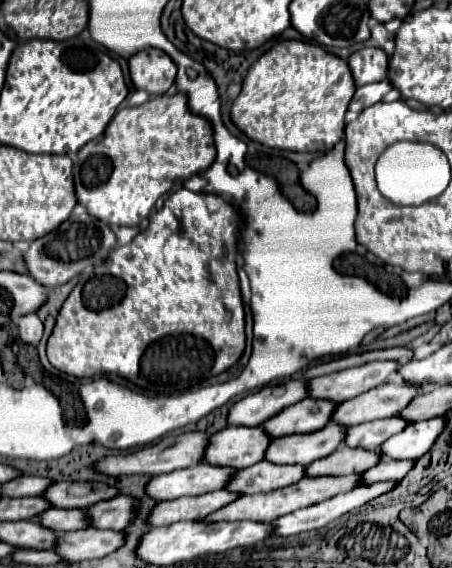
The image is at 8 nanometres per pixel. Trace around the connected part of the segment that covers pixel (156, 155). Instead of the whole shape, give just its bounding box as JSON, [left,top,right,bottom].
[74,94,216,228]

